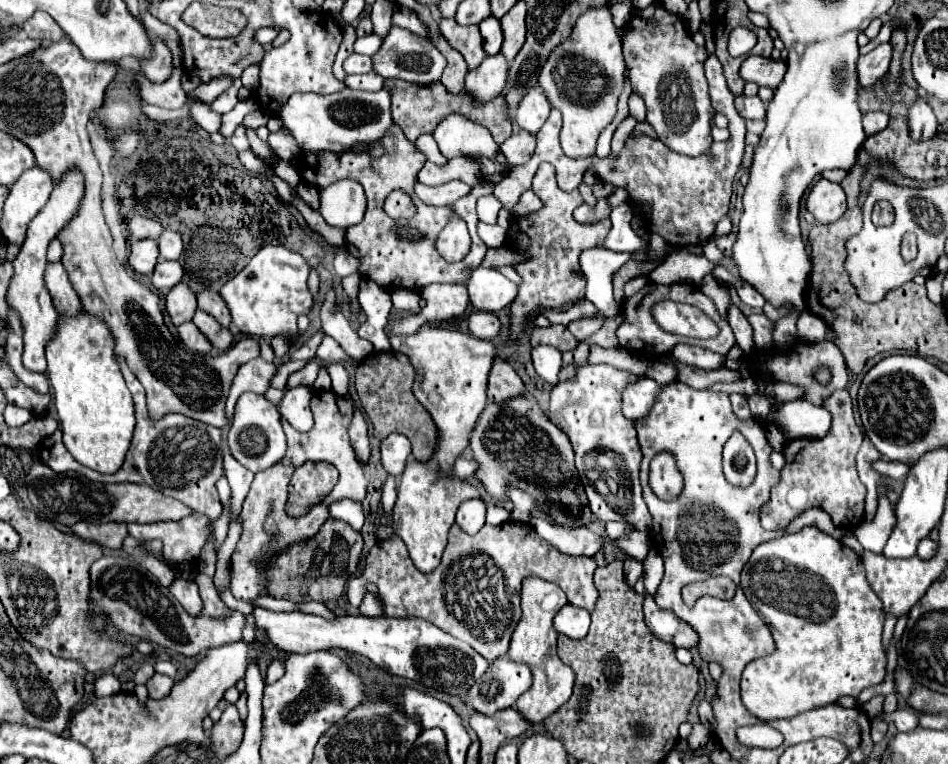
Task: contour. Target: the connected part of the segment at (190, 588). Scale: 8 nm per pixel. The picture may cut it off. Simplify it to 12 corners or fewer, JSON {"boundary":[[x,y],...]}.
{"boundary":[[176,578],[174,598],[190,616],[202,612],[202,598],[194,580]]}

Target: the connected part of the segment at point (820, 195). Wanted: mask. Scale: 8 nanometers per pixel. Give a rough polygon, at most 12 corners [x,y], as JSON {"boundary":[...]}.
{"boundary":[[818,180],[806,206],[820,224],[846,212],[846,194],[836,182]]}

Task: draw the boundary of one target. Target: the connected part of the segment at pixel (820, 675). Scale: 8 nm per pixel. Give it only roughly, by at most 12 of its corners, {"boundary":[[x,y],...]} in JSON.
{"boundary":[[814,530],[760,544],[742,590],[776,652],[742,674],[760,720],[886,676],[882,600]]}

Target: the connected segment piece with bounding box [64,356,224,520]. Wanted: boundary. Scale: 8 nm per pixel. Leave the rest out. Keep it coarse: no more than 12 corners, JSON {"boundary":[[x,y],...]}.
{"boundary":[[122,356],[136,430],[118,474],[90,480],[144,482],[216,520],[222,430],[184,414],[148,416]]}

